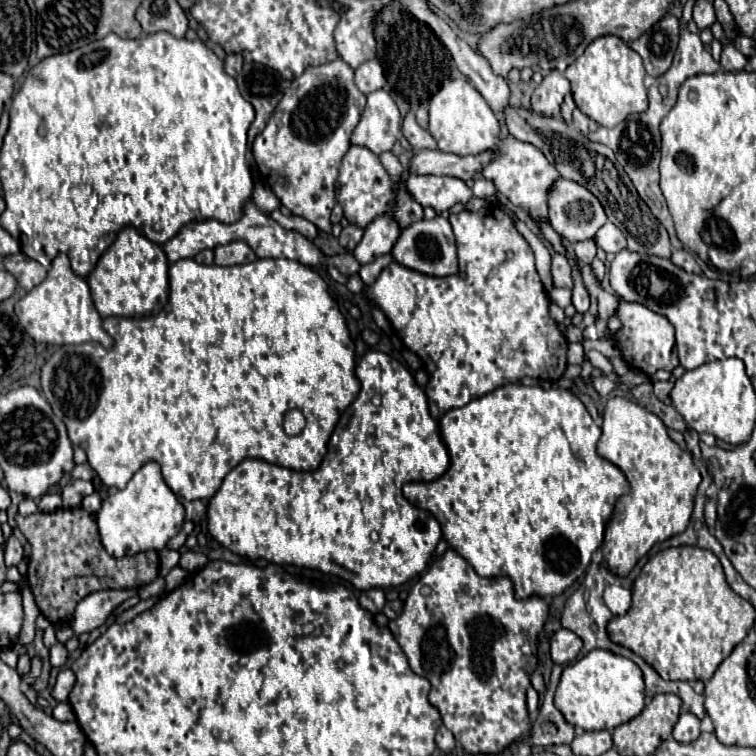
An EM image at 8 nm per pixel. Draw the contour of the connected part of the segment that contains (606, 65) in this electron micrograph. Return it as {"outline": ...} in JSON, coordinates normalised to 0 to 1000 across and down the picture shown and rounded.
{"outline":[[[795,48],[784,53],[774,69],[750,87],[747,103],[755,108],[763,143],[792,167],[811,169],[832,151],[856,146],[856,116],[851,111],[851,79],[816,48]]]}

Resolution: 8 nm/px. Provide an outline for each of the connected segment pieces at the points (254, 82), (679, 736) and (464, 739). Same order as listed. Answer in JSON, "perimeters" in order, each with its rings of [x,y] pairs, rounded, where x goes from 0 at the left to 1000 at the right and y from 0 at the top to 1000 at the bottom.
{"perimeters":[[[[324,85],[313,98],[313,111],[321,130],[327,130],[337,143],[337,159],[327,175],[329,185],[335,185],[353,164],[353,156],[361,151],[369,130],[374,130],[374,119],[380,119],[382,106],[356,87]]],[[[903,942],[898,947],[893,963],[890,963],[890,976],[896,981],[909,984],[909,981],[917,981],[925,971],[927,971],[927,966],[925,966],[925,950],[919,944],[914,944],[914,942]]],[[[594,725],[586,735],[575,738],[546,772],[530,815],[515,823],[515,833],[538,865],[544,886],[565,897],[573,907],[567,929],[581,937],[586,958],[599,968],[618,997],[660,997],[673,984],[700,976],[702,952],[694,915],[710,884],[708,849],[724,815],[726,799],[721,791],[700,788],[684,794],[673,762],[636,765],[610,733]]]]}

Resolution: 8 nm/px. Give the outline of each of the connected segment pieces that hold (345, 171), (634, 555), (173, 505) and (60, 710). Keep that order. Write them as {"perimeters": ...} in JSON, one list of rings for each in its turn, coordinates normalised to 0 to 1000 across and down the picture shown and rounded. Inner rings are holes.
{"perimeters":[[[[464,193],[462,201],[454,206],[443,259],[456,278],[456,288],[475,302],[485,302],[496,288],[507,283],[517,283],[530,304],[560,288],[560,272],[549,267],[546,259],[538,254],[536,238],[530,238],[522,249],[515,228],[507,222],[499,204],[493,204],[483,193]]],[[[806,526],[798,545],[798,574],[790,587],[790,601],[819,616],[835,640],[835,651],[821,656],[800,696],[795,728],[803,751],[813,762],[829,762],[843,741],[853,735],[864,720],[901,706],[911,696],[917,661],[927,627],[911,598],[901,595],[882,574],[882,563],[872,550],[851,542],[845,534],[827,526]]],[[[194,611],[192,616],[187,616],[171,635],[168,646],[149,648],[134,664],[134,675],[128,677],[134,720],[152,738],[160,738],[163,733],[181,733],[200,725],[216,728],[224,712],[237,706],[242,690],[245,690],[245,672],[218,640],[208,611]]],[[[78,929],[75,931],[75,939],[70,939],[70,947],[75,950],[75,952],[81,952],[81,955],[86,955],[86,952],[99,952],[99,947],[97,947],[97,937],[91,934],[91,929]]]]}

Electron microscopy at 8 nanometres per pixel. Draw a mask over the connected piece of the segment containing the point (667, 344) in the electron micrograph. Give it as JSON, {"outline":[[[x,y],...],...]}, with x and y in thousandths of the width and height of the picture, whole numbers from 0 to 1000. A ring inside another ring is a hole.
{"outline":[[[816,392],[816,399],[819,399],[819,405],[816,405],[813,415],[821,423],[821,437],[813,442],[813,452],[816,452],[816,460],[821,463],[824,476],[832,481],[832,487],[840,487],[840,489],[848,489],[856,495],[866,495],[869,489],[890,489],[896,476],[890,476],[893,437],[890,437],[888,426],[880,418],[858,410],[851,402],[829,399],[819,392]]]}

